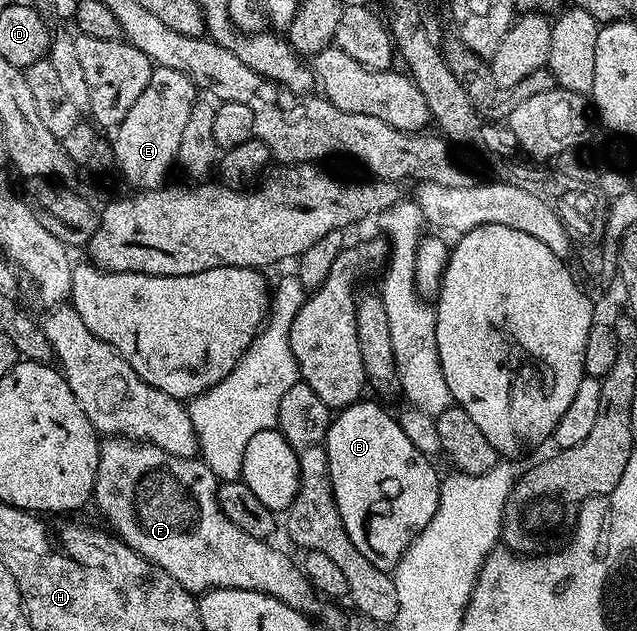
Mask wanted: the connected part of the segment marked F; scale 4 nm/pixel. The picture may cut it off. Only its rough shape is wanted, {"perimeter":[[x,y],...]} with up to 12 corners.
{"perimeter":[[107,437],[94,506],[192,593],[317,598],[202,458]]}

